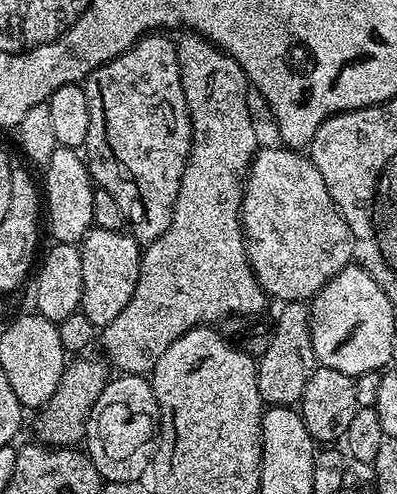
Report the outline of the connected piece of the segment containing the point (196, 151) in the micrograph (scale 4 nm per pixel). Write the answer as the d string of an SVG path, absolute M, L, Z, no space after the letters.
M192 31L182 32L178 37L181 38L176 38L175 44L179 59L179 79L183 83L183 95L187 99L187 107L190 112L189 121L193 125L193 146L189 152L189 162L183 171L183 179L179 183L179 195L175 199L171 227L167 227L167 231L163 231L163 235L159 235L159 239L148 242L144 246L139 267L139 283L135 283L135 295L131 295L131 303L127 303L127 307L123 307L123 311L119 311L119 315L115 315L115 319L111 319L111 323L104 326L99 333L99 346L101 345L102 351L106 353L104 356L107 358L108 364L121 375L148 374L155 367L159 355L163 355L163 351L167 351L167 347L171 347L171 343L175 343L175 339L179 339L179 335L204 326L206 323L217 323L213 321L221 320L224 322L234 315L241 319L248 318L250 316L248 313L259 312L264 307L265 301L267 302L267 294L257 282L257 276L253 273L251 263L247 259L245 233L241 230L241 200L245 194L245 179L249 164L253 161L253 156L257 154L259 148L257 125L253 122L252 111L249 110L249 93L251 94L249 80L245 77L243 67L239 63L235 63L235 59L231 55L218 49L212 41L206 41L205 38L197 36Z

